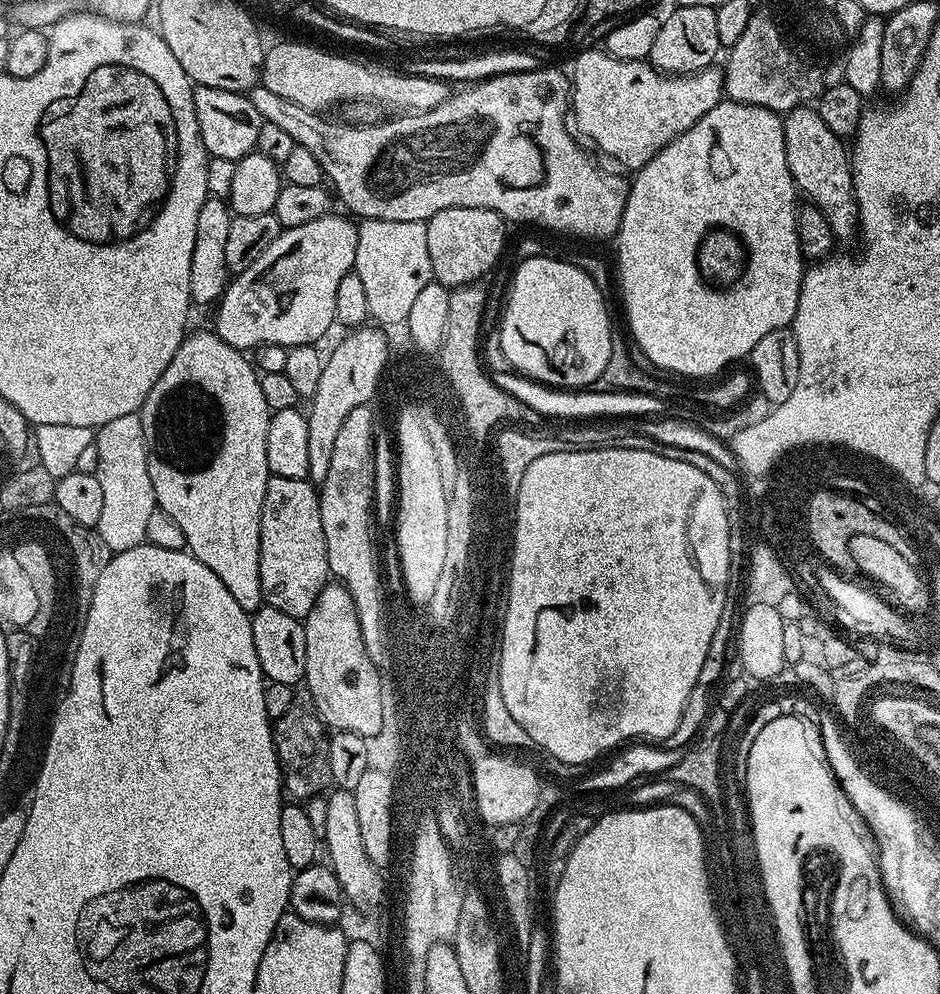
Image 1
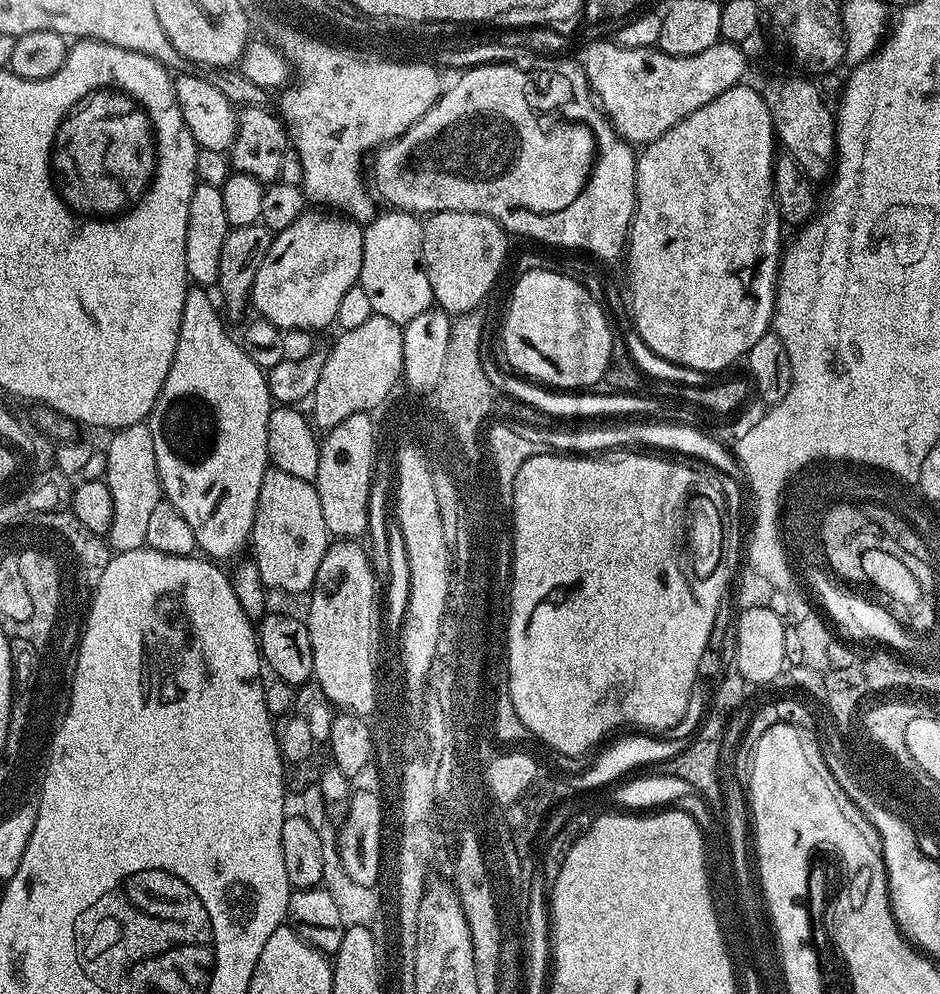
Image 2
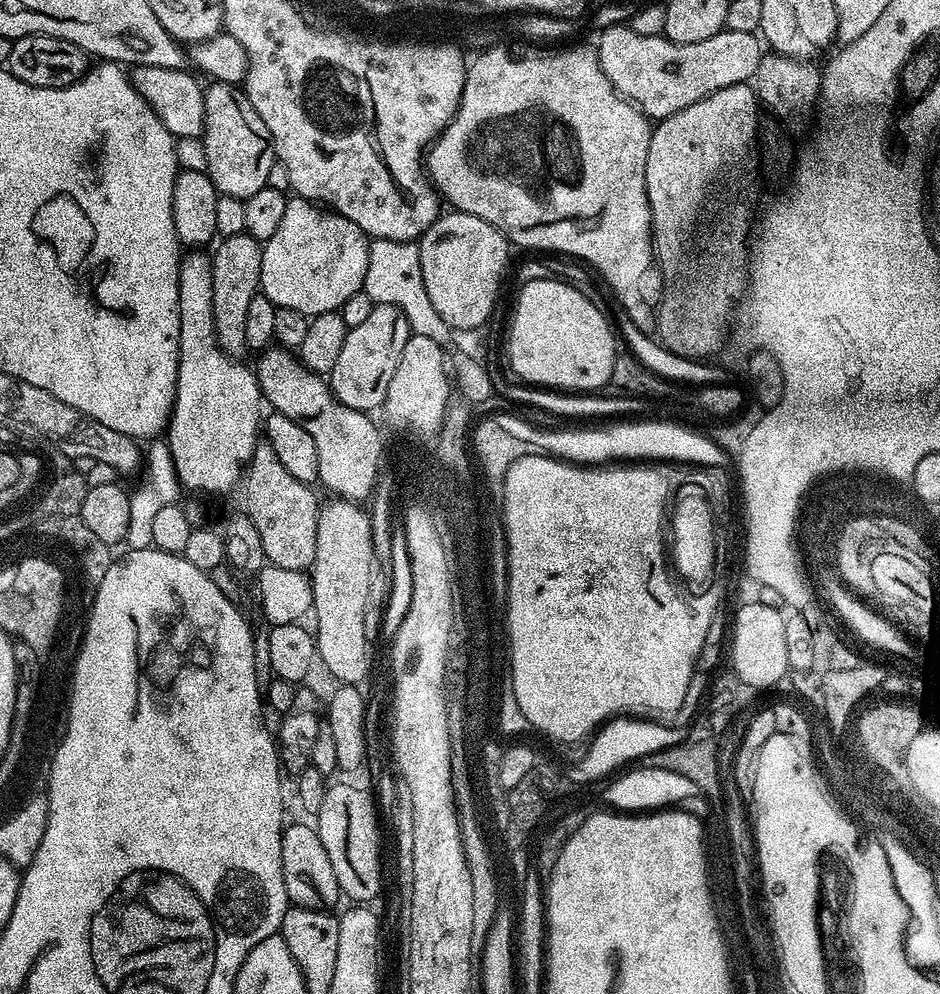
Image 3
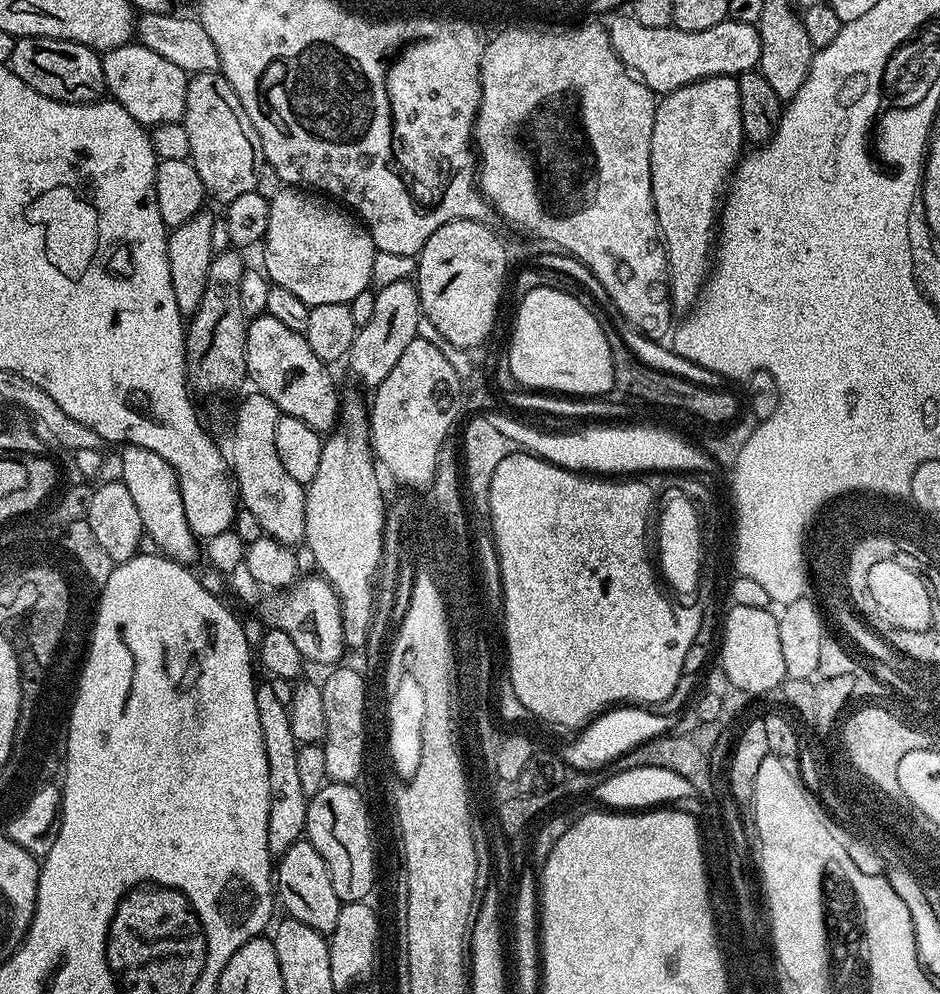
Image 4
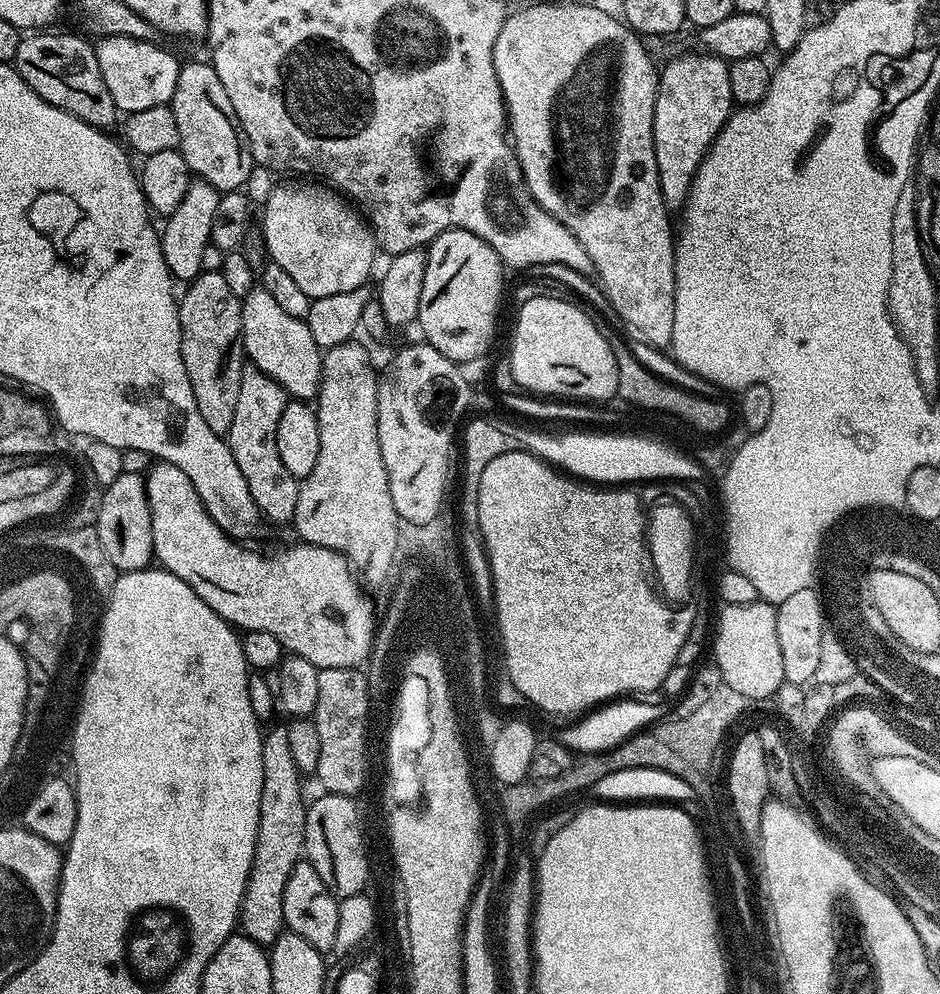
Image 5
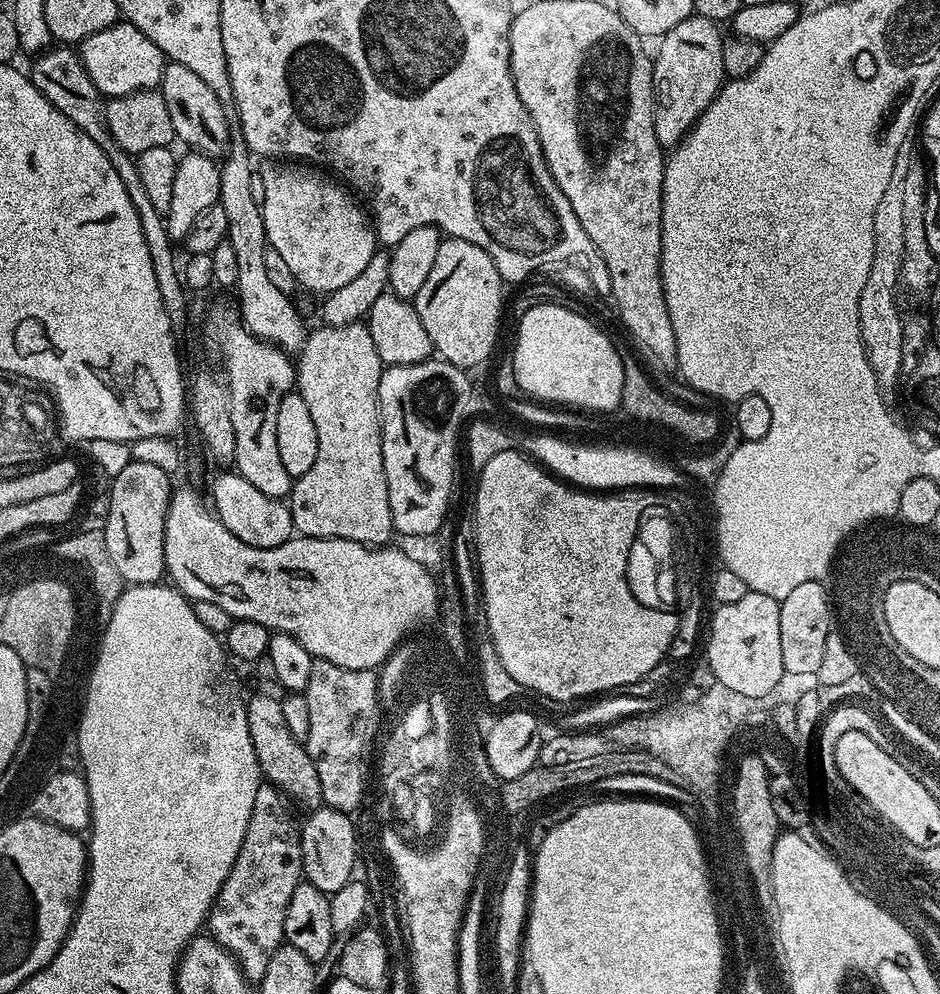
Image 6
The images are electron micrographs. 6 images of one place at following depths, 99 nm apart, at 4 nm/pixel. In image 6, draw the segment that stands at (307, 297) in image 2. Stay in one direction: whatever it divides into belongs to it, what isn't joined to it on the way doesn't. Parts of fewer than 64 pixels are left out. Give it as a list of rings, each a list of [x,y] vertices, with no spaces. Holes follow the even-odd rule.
[[[264,162],[258,168],[268,244],[290,266],[301,289],[327,294],[346,286],[362,274],[366,262],[378,251],[369,213],[356,205],[357,197],[343,183],[335,184],[319,167],[304,162],[276,163],[280,162]]]

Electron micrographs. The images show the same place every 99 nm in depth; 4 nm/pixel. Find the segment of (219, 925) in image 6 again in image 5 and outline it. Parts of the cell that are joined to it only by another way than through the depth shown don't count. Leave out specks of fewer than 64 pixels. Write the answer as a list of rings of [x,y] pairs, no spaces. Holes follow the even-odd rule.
[[[287,727],[272,728],[263,733],[262,742],[262,798],[258,814],[258,834],[254,846],[254,862],[250,878],[240,907],[238,928],[255,944],[271,946],[281,932],[285,931],[282,914],[282,894],[286,890],[286,878],[290,870],[301,863],[304,856],[304,835],[306,834],[306,799],[300,793],[302,773],[294,766],[290,754]]]

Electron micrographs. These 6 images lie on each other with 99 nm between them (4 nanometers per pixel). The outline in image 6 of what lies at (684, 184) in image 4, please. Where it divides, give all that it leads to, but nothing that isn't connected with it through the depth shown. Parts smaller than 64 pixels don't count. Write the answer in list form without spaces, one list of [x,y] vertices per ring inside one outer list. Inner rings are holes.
[[[693,14],[659,37],[660,49],[654,52],[652,60],[652,91],[656,101],[654,130],[661,146],[679,144],[725,85],[722,66],[725,37],[720,36],[720,28],[717,21]]]

